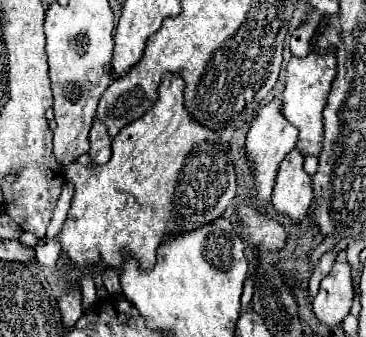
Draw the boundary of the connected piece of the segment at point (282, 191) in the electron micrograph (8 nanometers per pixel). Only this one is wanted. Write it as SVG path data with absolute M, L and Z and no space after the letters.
M291 150L279 166L271 204L277 214L289 216L293 222L301 222L311 206L311 200L311 176L303 170L303 156L297 150Z

